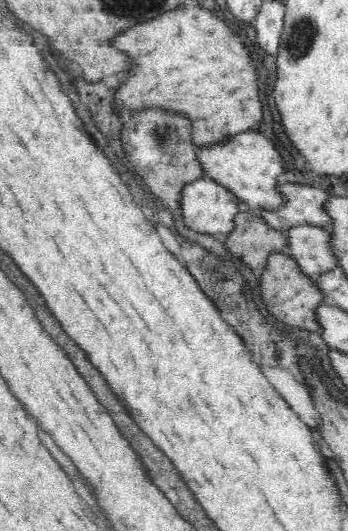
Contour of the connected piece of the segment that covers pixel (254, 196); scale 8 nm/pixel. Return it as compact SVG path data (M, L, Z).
M256 129L199 146L194 157L201 166L202 177L217 182L237 196L237 201L247 203L254 211L281 207L281 194L277 194L275 187L286 170L286 164L273 142Z

